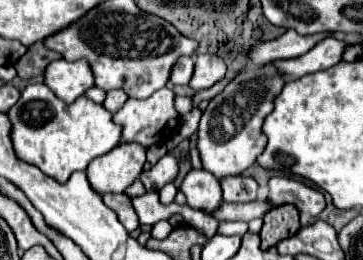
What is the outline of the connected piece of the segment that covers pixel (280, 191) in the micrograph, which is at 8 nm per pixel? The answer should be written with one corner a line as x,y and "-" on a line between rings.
270,178
268,182
268,202
278,204
294,204
300,212
306,212
310,216
318,216
324,210
324,196
322,192
292,180
292,178

